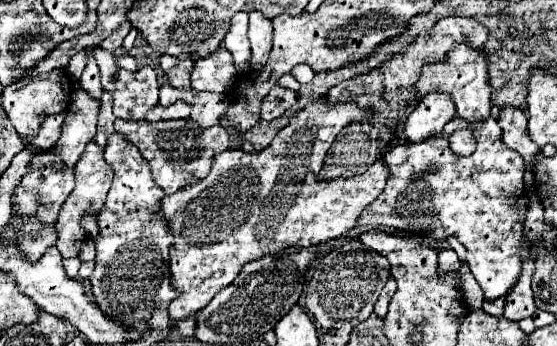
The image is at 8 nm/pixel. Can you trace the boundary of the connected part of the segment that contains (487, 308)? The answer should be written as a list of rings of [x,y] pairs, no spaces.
[[[504,294],[504,298],[500,298],[500,300],[496,298],[496,302],[488,302],[488,300],[486,300],[486,302],[484,302],[484,306],[482,306],[482,310],[484,310],[484,312],[488,312],[488,314],[492,314],[492,316],[497,318],[502,317],[506,296],[508,296],[508,294]]]

